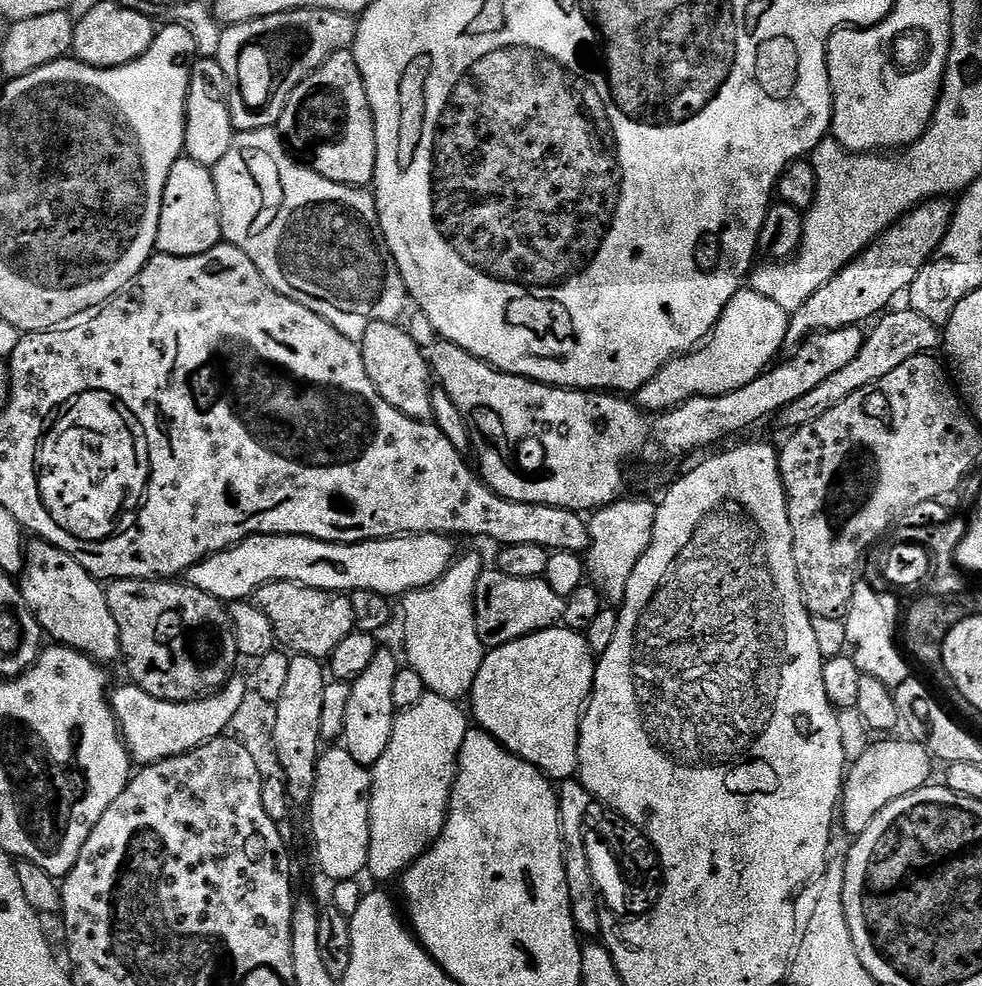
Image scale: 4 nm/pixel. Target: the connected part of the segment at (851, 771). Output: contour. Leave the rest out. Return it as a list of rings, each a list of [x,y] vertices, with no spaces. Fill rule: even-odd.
[[[880,738],[877,744],[872,744],[856,761],[851,761],[850,767],[847,769],[844,778],[844,791],[842,793],[842,803],[838,809],[839,819],[844,819],[844,828],[851,834],[859,834],[866,830],[866,826],[870,826],[870,822],[878,815],[886,806],[890,806],[890,802],[894,802],[898,798],[902,798],[906,794],[910,794],[914,790],[925,787],[929,783],[928,780],[932,776],[933,757],[927,748],[915,739],[908,740],[892,740],[896,738]]]

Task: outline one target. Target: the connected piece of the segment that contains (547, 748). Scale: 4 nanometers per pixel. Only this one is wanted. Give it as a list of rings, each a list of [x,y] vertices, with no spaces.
[[[557,626],[555,628],[543,628],[540,632],[532,632],[528,636],[523,636],[522,638],[518,638],[514,642],[506,642],[502,646],[498,646],[497,648],[493,648],[491,650],[485,651],[484,653],[484,661],[482,662],[482,666],[478,670],[478,678],[474,678],[474,686],[472,687],[471,693],[470,693],[470,701],[472,700],[472,712],[470,708],[470,716],[473,721],[479,727],[483,728],[485,732],[490,733],[490,735],[496,739],[498,743],[501,744],[503,748],[506,750],[510,750],[513,752],[514,755],[516,755],[518,758],[522,758],[526,762],[530,762],[533,764],[537,770],[540,772],[543,772],[545,776],[548,777],[549,780],[553,782],[559,782],[562,780],[571,780],[573,777],[577,775],[578,769],[580,767],[580,718],[581,715],[588,703],[589,696],[592,695],[592,683],[594,682],[594,678],[596,677],[596,660],[594,659],[594,653],[590,650],[590,646],[588,645],[587,639],[581,633],[578,632],[572,632],[570,629],[563,627],[563,626]]]

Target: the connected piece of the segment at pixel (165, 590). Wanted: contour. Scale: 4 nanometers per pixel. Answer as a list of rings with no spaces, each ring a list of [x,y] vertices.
[[[113,580],[107,585],[110,614],[118,622],[123,663],[128,663],[131,683],[159,700],[181,704],[198,700],[226,684],[233,675],[238,653],[228,609],[210,594],[187,582],[167,580]]]

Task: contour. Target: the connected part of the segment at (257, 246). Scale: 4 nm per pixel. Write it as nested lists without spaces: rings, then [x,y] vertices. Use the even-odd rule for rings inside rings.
[[[276,128],[236,132],[230,150],[212,168],[212,177],[218,190],[223,239],[242,250],[278,294],[314,310],[334,330],[357,342],[370,322],[396,322],[405,315],[404,307],[410,304],[408,289],[384,243],[371,191],[322,178],[289,151]]]

